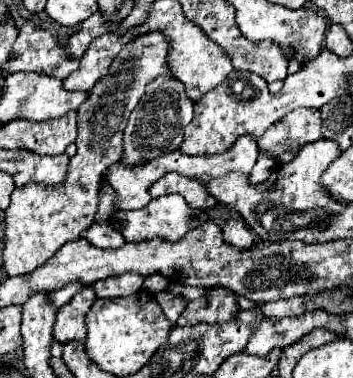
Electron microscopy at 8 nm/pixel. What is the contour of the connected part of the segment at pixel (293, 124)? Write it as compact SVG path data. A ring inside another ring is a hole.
M299 108L273 122L269 130L257 140L259 152L269 154L279 164L295 158L301 146L317 140L321 134L321 114L317 108Z

